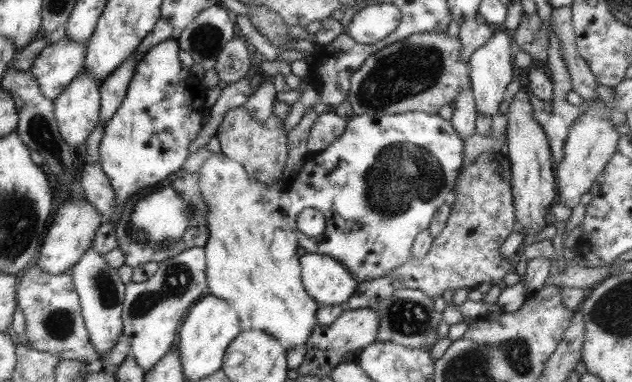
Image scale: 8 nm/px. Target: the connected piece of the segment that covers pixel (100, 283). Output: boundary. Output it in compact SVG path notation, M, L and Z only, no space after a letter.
M92 242L83 251L77 264L70 269L69 273L78 296L89 340L100 360L113 346L118 334L122 332L121 311L124 301L124 284L120 281L119 270L109 266L104 255L97 253L91 246L93 246Z

